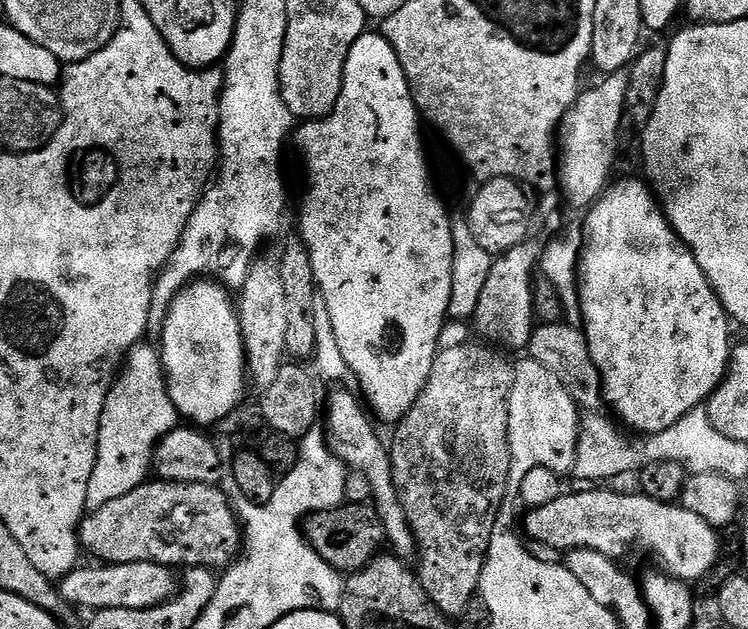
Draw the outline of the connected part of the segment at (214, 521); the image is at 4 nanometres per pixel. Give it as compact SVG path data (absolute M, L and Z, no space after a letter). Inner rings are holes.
M159 478L153 479L151 482L145 482L142 484L139 484L137 488L134 490L130 490L130 494L122 494L122 498L118 498L117 500L111 500L110 502L106 502L106 506L102 506L101 508L97 508L95 510L89 511L87 515L85 515L84 519L80 522L80 547L83 549L85 553L93 552L94 555L97 556L97 561L106 563L106 564L125 564L126 562L150 562L153 560L155 564L165 564L167 568L171 568L173 570L179 569L179 564L184 563L184 566L187 566L188 568L211 568L213 570L224 570L229 567L237 559L236 556L240 552L240 524L238 521L236 521L236 516L234 513L232 513L232 508L230 505L228 505L228 496L226 493L223 492L222 489L220 489L220 486L217 486L216 484L193 484L186 480L162 480Z

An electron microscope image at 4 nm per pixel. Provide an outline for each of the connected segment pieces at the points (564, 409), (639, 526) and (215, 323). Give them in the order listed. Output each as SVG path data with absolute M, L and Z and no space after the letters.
M524 358L515 365L512 392L508 396L508 485L507 493L519 495L525 475L534 469L545 468L557 474L572 471L576 457L576 443L580 437L580 418L576 403L572 401L562 382L538 361Z
M604 490L584 491L588 492L572 492L569 496L568 493L562 494L554 502L546 502L546 506L538 506L537 508L531 509L531 511L527 513L529 516L526 517L525 520L523 517L522 520L522 526L524 522L525 532L523 532L523 535L525 537L528 535L530 539L537 540L538 543L545 544L548 548L553 548L554 551L560 552L559 554L567 554L570 550L574 550L575 548L585 548L586 550L596 550L598 554L604 554L611 558L611 560L615 560L617 562L623 561L623 556L631 550L632 544L641 544L646 551L653 552L653 554L656 555L657 562L661 564L657 565L659 565L667 575L674 576L677 580L685 582L693 582L692 580L702 579L703 576L715 566L716 559L720 556L720 540L716 537L719 536L717 529L713 528L711 524L706 523L702 518L698 518L698 514L690 514L690 510L686 510L679 503L673 502L671 504L662 504L660 501L643 494L635 494L636 496L623 496L620 492L600 492Z
M197 278L192 281L191 284L180 291L174 298L174 302L168 308L168 317L163 322L162 331L164 333L160 336L160 345L158 344L158 351L160 354L160 362L164 365L164 381L168 383L168 393L170 398L174 402L177 413L181 417L184 416L185 421L191 422L196 426L204 426L200 424L220 424L240 403L244 400L244 384L246 388L246 365L244 362L244 339L240 333L240 313L237 305L230 297L229 289L225 288L223 284L211 279L211 278Z

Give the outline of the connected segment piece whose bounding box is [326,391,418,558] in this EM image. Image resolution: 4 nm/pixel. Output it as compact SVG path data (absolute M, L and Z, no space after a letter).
M336 392L329 400L327 397L326 439L328 446L332 449L332 453L353 473L360 473L366 478L366 482L369 483L372 491L371 499L374 501L376 513L382 518L384 535L390 548L392 544L391 551L401 558L415 557L418 552L416 540L411 526L407 522L407 516L403 512L402 502L399 501L399 496L395 490L389 449L386 447L385 441L384 444L380 441L375 426L368 421L369 413L361 404L357 393L353 392Z

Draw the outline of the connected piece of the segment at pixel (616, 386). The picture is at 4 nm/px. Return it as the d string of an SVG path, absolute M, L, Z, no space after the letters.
M640 179L641 181L618 180L588 209L588 218L584 226L586 239L583 251L580 253L578 269L578 312L580 316L584 315L582 331L584 339L588 342L588 350L592 355L592 362L597 371L600 372L602 396L606 401L607 407L609 404L620 415L621 421L619 420L619 423L625 429L633 428L634 431L632 432L636 434L649 434L664 431L668 427L674 426L684 416L693 415L719 386L728 369L730 353L728 324L730 325L730 317L724 310L724 303L716 296L716 291L713 290L711 282L706 278L706 274L698 266L694 254L680 241L680 235L672 229L667 216L664 215L664 209L660 207L651 187L643 179Z

